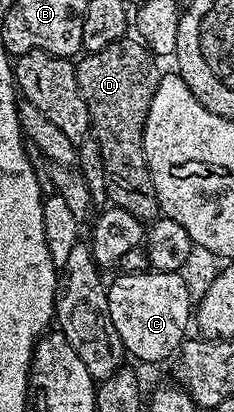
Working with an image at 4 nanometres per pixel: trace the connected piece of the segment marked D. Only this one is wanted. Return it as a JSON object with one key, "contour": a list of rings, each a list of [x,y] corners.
{"contour":[[[123,38],[117,40],[104,50],[87,53],[75,63],[77,88],[88,106],[92,137],[100,146],[103,156],[104,170],[113,186],[107,187],[106,198],[113,207],[128,210],[138,220],[153,222],[159,219],[158,195],[152,182],[152,174],[148,170],[148,162],[144,154],[144,122],[147,121],[148,107],[155,97],[156,88],[162,77],[159,61],[148,48],[137,39]]]}

